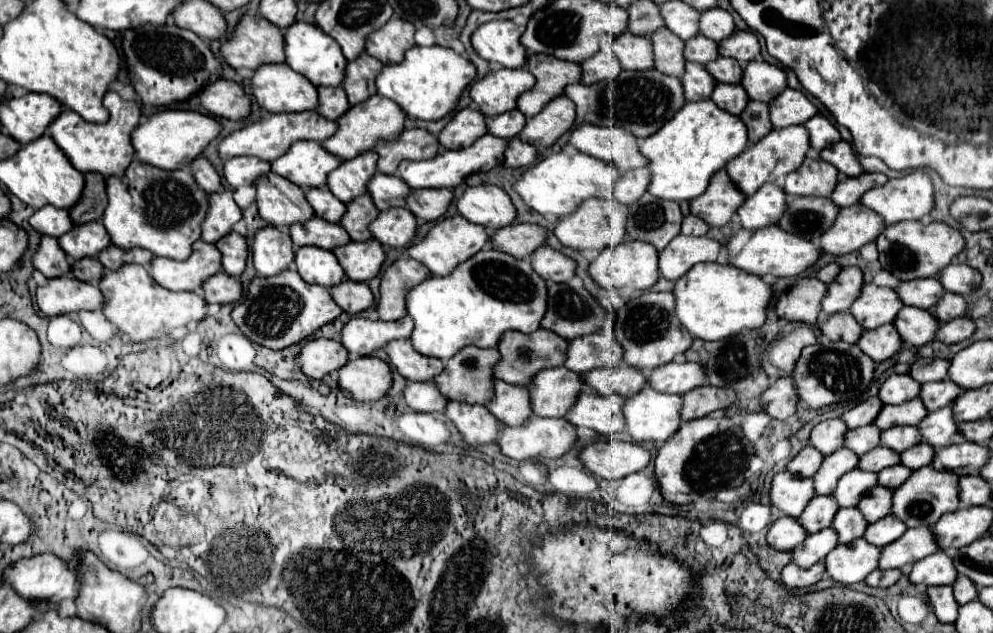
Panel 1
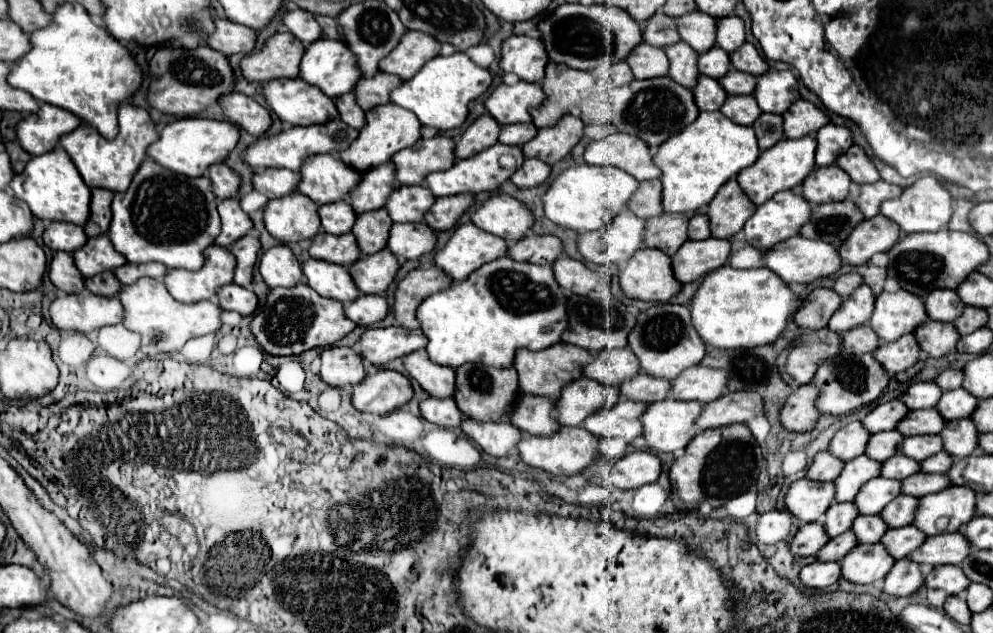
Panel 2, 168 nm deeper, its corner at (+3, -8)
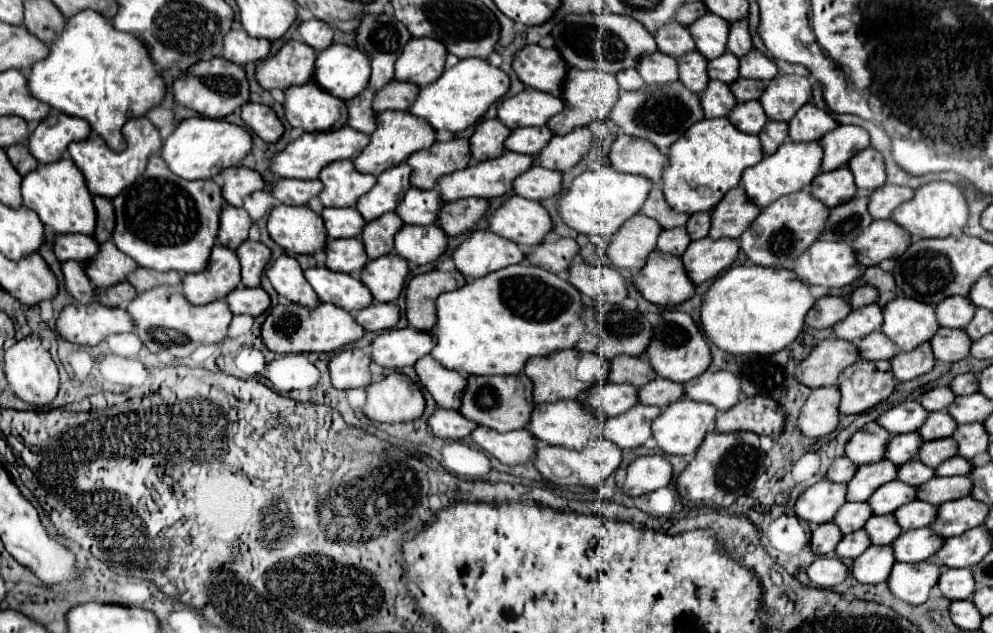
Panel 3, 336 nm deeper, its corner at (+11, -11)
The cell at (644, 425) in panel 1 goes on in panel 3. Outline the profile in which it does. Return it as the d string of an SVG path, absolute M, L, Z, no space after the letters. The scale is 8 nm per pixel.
M678 399L672 405L668 405L666 409L662 409L662 413L652 421L652 437L656 439L658 447L666 455L692 455L698 449L698 445L702 443L706 431L714 429L716 413L718 413L718 409L714 405L698 403L698 401L690 401L690 399Z

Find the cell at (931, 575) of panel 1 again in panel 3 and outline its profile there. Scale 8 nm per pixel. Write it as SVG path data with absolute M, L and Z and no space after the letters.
M948 569L946 573L940 575L938 587L940 587L942 595L952 601L954 599L968 599L976 589L970 569Z

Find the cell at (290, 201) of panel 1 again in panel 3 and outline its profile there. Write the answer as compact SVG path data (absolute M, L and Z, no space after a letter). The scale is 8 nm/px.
M278 205L268 217L270 237L288 253L312 255L326 243L326 229L322 217L308 205Z

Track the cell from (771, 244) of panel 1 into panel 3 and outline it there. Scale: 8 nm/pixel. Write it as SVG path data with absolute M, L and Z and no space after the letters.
M816 241L810 245L802 257L794 259L790 271L794 271L802 283L824 287L844 287L862 275L850 245L830 241Z

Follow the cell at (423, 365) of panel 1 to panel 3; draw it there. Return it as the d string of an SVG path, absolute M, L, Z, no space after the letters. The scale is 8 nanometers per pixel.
M430 355L418 359L414 369L416 369L416 375L418 375L422 387L426 387L426 391L434 397L434 401L440 407L458 411L460 399L462 399L462 393L464 393L464 385L466 385L464 375L444 369Z

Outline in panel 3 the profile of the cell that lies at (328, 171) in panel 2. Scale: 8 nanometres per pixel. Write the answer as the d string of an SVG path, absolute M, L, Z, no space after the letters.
M334 161L330 165L326 165L322 171L320 171L320 177L322 181L322 191L318 195L318 199L322 201L324 207L354 207L358 197L362 193L368 193L372 189L372 185L376 183L376 177L374 175L362 175L354 169L352 161Z

